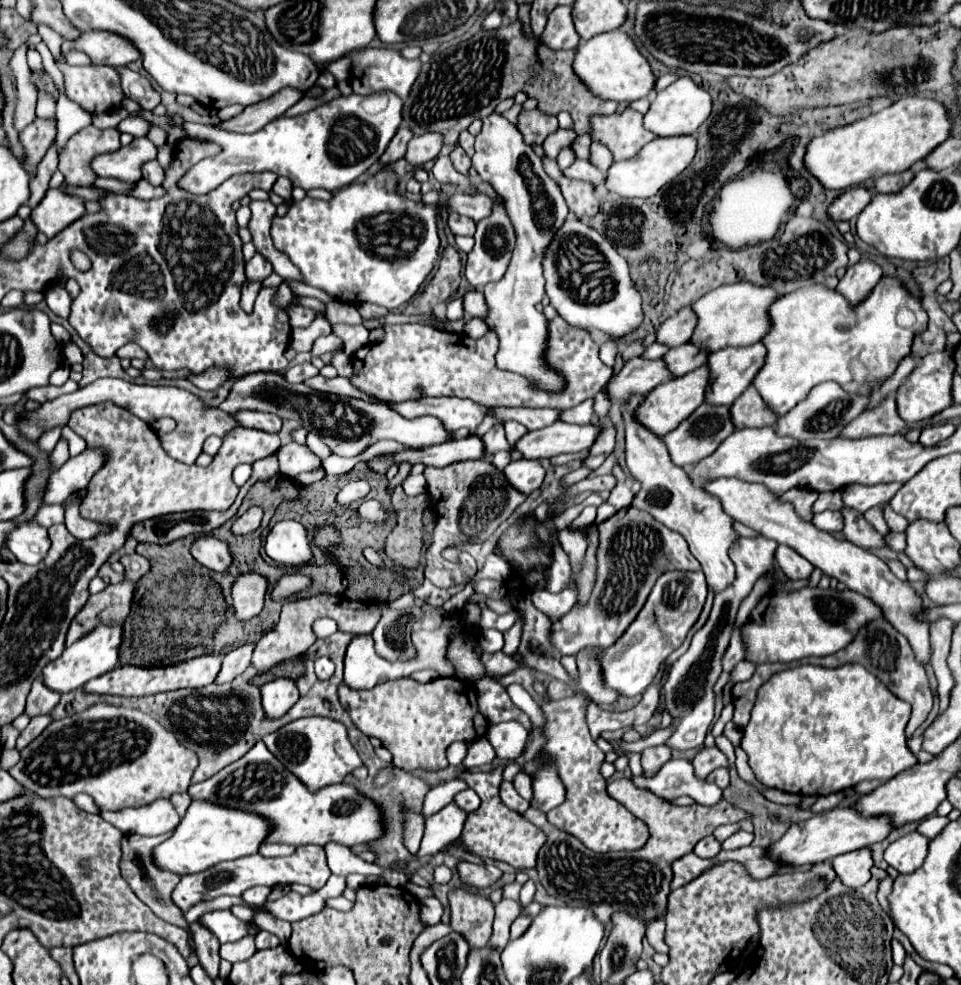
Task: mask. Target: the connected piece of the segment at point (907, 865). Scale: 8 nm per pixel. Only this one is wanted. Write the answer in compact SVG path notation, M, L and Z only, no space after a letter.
M919 832L905 834L903 838L899 838L899 840L889 844L889 848L885 850L885 860L899 874L911 874L925 860L925 856L927 856L927 842L929 842L929 838L921 836Z

